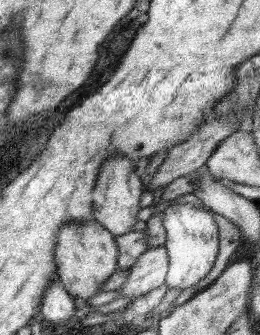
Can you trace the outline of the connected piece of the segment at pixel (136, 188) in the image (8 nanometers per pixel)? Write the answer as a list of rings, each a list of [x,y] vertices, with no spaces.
[[[113,155],[98,169],[93,193],[99,195],[99,201],[93,211],[93,219],[96,219],[114,236],[131,232],[131,228],[137,223],[137,212],[141,209],[138,203],[143,191],[144,186],[135,163],[123,155]]]

